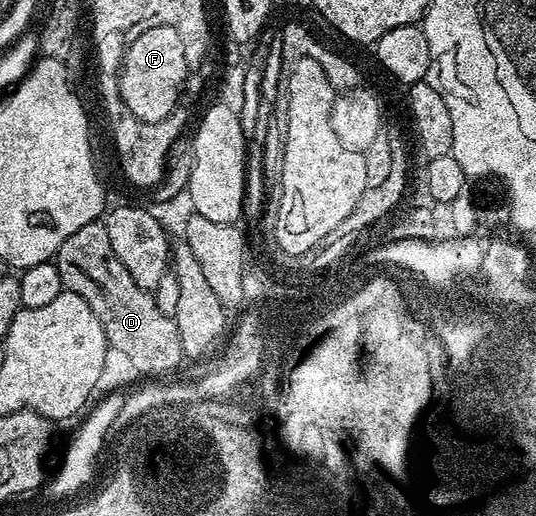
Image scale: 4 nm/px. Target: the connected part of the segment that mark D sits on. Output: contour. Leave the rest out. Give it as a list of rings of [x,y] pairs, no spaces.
[[[97,220],[71,233],[53,262],[59,269],[62,288],[83,297],[103,327],[106,344],[121,353],[145,377],[159,377],[184,360],[176,320],[155,305],[152,292],[136,285],[123,261],[115,254],[104,222]]]

